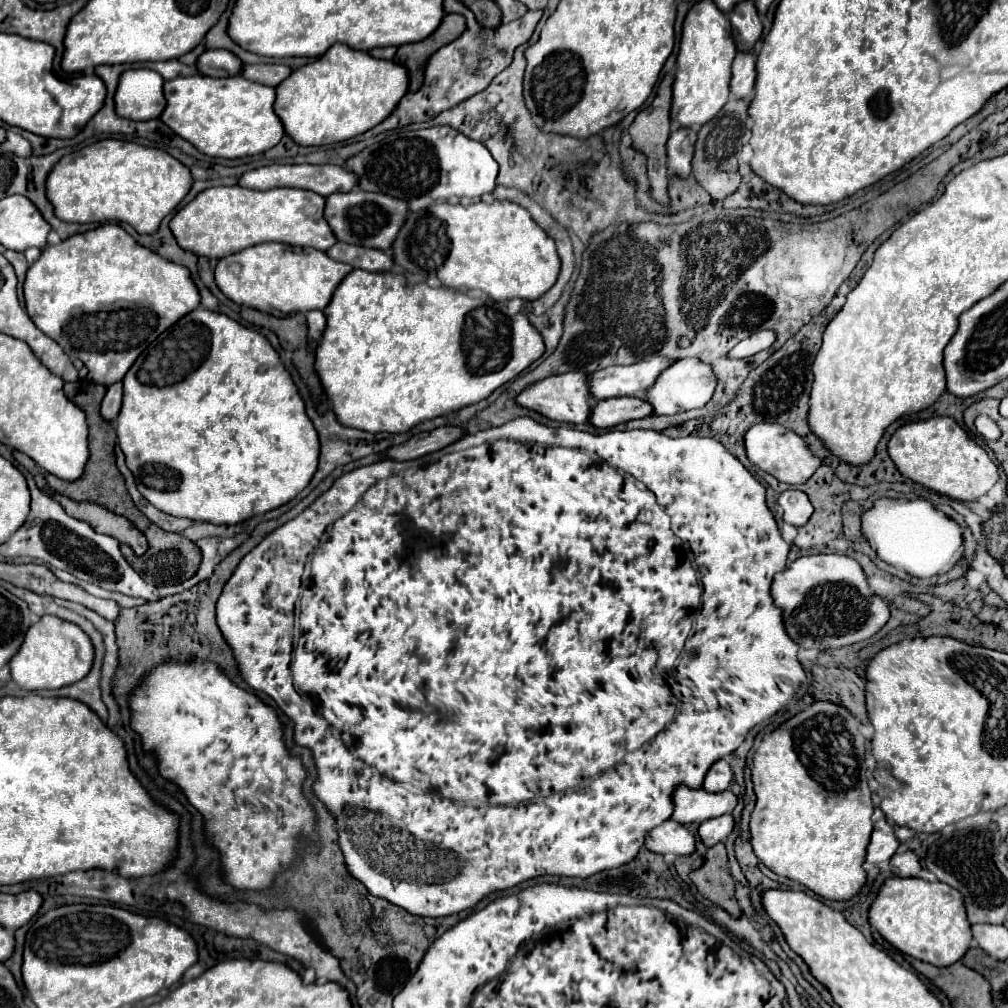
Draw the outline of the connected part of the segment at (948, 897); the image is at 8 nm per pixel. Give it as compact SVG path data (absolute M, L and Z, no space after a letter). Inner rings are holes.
M887 878L869 908L869 922L899 952L933 966L951 966L953 962L959 962L973 942L961 894L943 882L927 882L923 878Z

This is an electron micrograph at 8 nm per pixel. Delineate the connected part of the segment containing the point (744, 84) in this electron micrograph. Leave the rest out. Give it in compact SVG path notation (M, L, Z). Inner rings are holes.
M755 50L739 52L733 62L733 80L731 80L731 94L737 98L745 98L755 84L757 72L755 72Z

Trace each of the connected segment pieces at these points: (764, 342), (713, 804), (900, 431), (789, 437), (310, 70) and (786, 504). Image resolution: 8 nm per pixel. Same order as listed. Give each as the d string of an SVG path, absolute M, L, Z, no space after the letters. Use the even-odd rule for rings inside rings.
M759 330L759 332L753 332L751 336L747 336L745 340L741 340L731 352L729 352L729 358L733 360L739 360L739 358L747 358L747 356L753 356L765 348L771 346L771 342L775 342L775 334L769 330Z
M677 786L673 790L673 820L681 824L691 822L703 822L707 818L723 816L725 812L731 812L737 804L737 796L731 790L723 792L707 792L705 788L689 788L689 786Z
M931 416L899 426L891 436L887 450L903 476L955 500L977 500L999 480L999 470L989 454L975 444L951 416Z
M769 422L755 424L745 434L745 446L747 446L747 456L749 456L751 464L755 464L761 470L769 472L779 482L785 482L785 484L791 484L791 486L807 482L811 478L811 474L823 464L821 458L817 458L809 450L807 442L799 434L795 434L793 430L789 430L789 428L781 426L781 424L769 424Z
M345 44L331 46L321 58L295 68L275 92L275 114L285 134L301 146L323 146L349 140L383 122L407 92L405 68L391 60L377 60Z
M795 488L781 492L777 498L777 504L783 508L783 520L793 526L803 526L813 514L813 506L807 494Z

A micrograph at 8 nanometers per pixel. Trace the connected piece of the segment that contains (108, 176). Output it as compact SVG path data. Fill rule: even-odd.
M107 138L63 156L51 168L45 188L57 218L65 222L119 220L131 224L139 234L151 234L185 198L191 182L191 172L167 152Z

